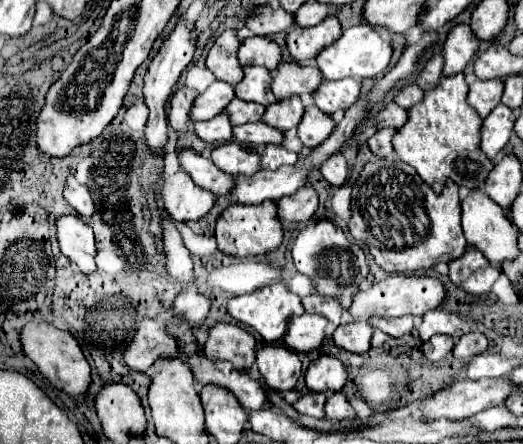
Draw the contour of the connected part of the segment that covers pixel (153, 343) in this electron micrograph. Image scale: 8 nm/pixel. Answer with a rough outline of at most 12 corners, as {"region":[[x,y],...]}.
{"region":[[145,320],[123,358],[147,372],[159,358],[177,358],[167,326]]}

